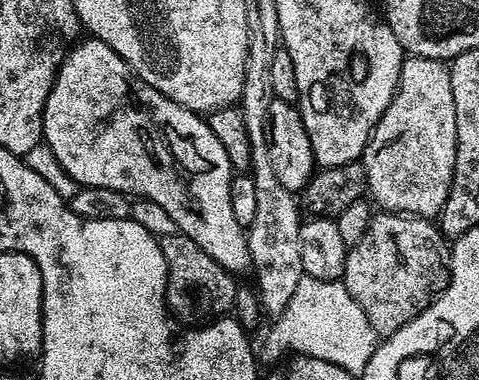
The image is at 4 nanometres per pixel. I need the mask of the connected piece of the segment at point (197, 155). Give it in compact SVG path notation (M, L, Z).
M82 38L62 58L57 80L45 102L43 142L78 185L115 189L124 195L155 201L171 213L178 232L191 237L225 271L250 270L247 231L235 221L235 213L231 213L231 181L235 172L231 161L227 161L227 153L223 153L223 145L219 145L219 137L215 137L198 112L171 101L159 89L147 85L103 41Z

